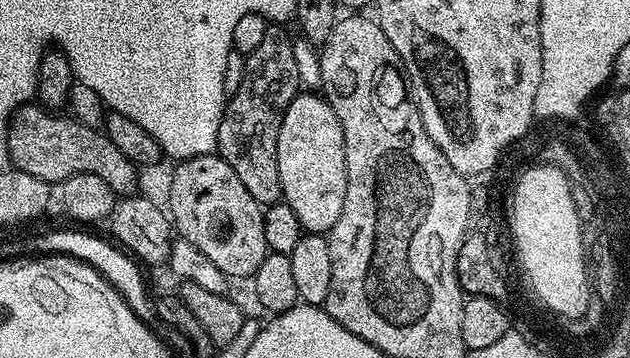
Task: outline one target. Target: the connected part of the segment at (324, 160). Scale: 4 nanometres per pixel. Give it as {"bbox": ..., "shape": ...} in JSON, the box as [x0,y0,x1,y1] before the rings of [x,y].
{"bbox":[277,92,347,234],"shape":[[[298,92],[296,99],[287,107],[283,123],[279,127],[277,158],[281,196],[285,204],[291,207],[291,211],[295,211],[295,219],[299,219],[302,230],[305,233],[328,234],[329,230],[335,227],[335,223],[339,223],[339,214],[343,212],[343,199],[347,199],[347,159],[339,115],[331,111],[324,96],[316,92]]]}

